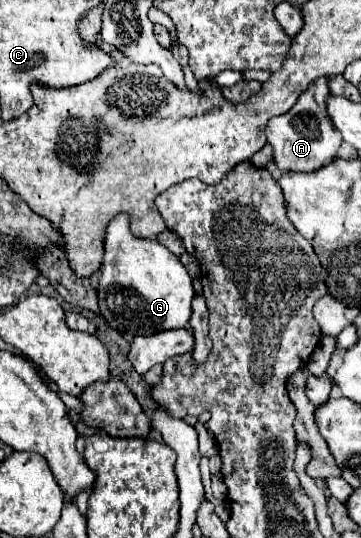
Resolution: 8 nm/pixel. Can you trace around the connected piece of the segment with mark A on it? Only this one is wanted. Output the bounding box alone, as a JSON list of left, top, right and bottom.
[268,77,342,171]

